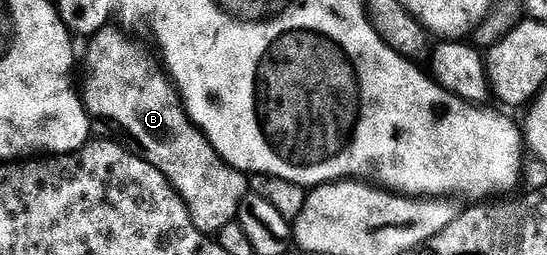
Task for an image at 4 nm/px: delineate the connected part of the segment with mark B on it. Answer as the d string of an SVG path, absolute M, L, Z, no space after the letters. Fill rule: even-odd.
M102 30L90 39L92 42L87 50L87 79L81 82L81 97L87 113L94 118L98 129L100 126L101 129L108 130L111 133L108 135L113 136L119 145L131 150L138 158L144 158L167 177L201 233L218 236L230 222L237 219L238 206L249 193L248 175L242 170L235 170L216 152L211 141L191 121L191 117L183 109L179 91L166 77L161 78L117 31Z

